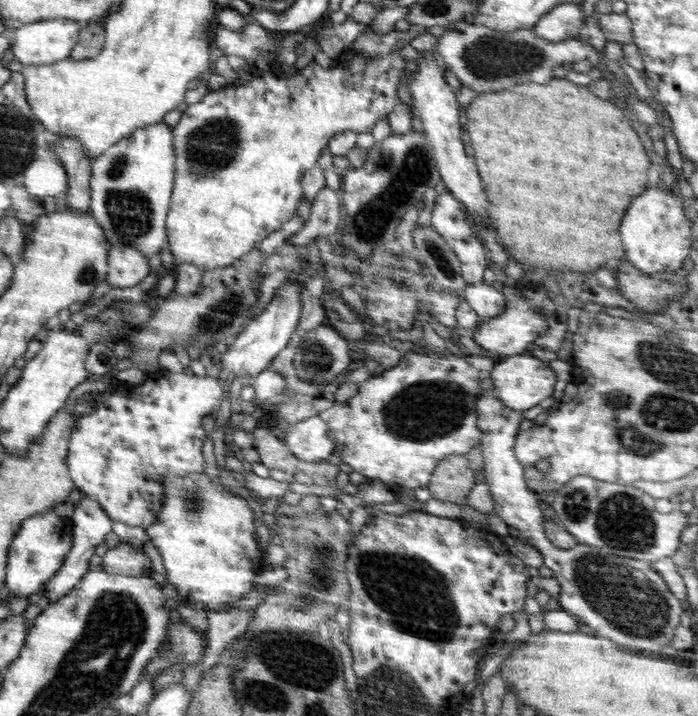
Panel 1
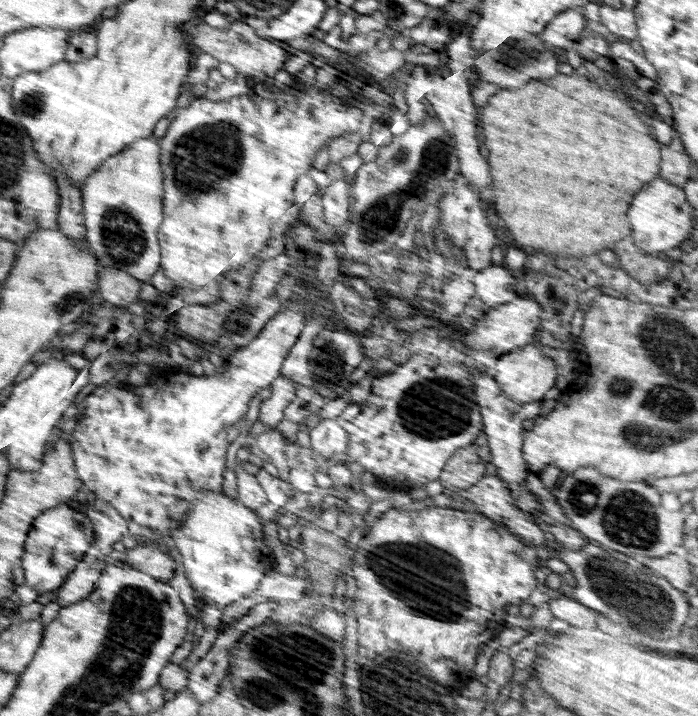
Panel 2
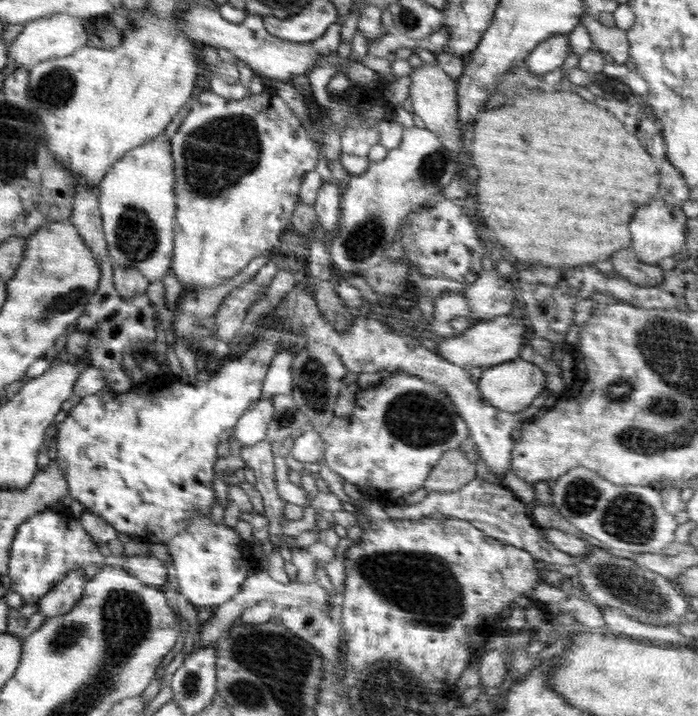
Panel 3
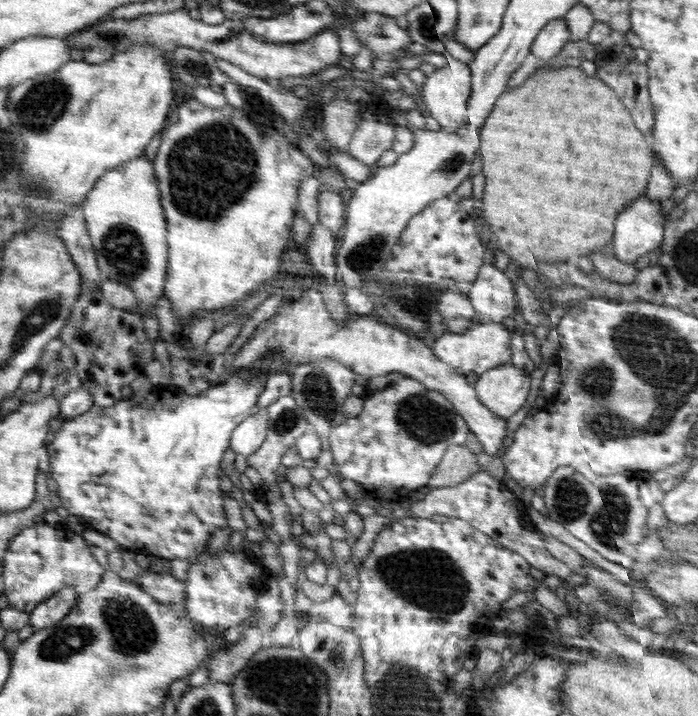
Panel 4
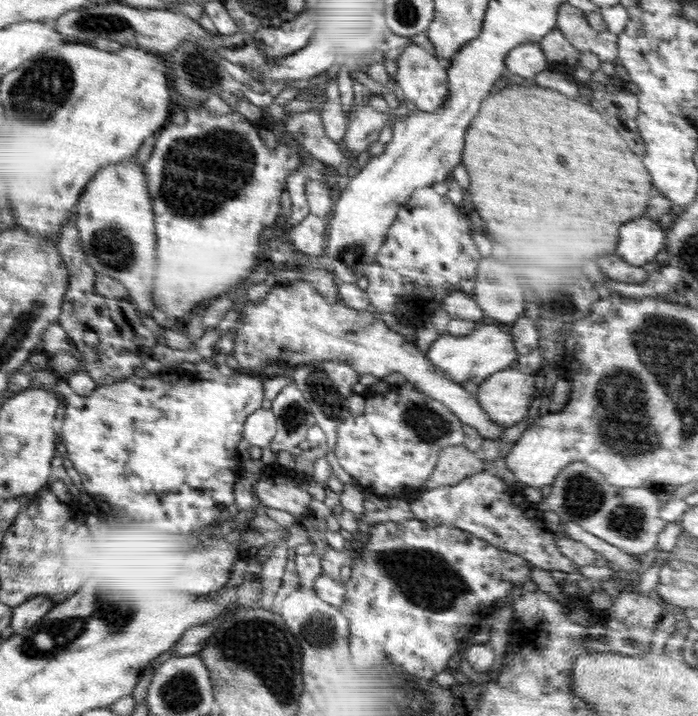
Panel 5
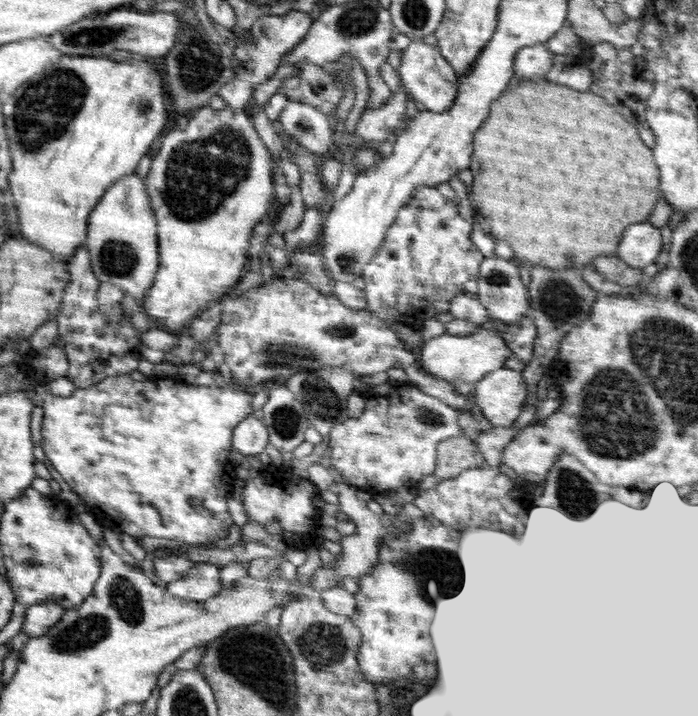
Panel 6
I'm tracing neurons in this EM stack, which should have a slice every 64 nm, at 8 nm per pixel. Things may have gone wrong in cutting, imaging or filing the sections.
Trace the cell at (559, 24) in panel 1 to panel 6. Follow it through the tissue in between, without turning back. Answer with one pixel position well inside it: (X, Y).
(532, 62)

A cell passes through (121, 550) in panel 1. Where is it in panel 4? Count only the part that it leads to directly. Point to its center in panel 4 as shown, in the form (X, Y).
(164, 587)

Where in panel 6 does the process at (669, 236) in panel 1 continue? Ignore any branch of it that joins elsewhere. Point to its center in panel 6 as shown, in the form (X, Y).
(642, 244)

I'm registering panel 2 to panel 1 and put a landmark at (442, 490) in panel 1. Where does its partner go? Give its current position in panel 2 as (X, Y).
(451, 485)

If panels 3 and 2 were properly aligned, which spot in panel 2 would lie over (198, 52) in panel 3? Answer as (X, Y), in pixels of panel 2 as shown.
(180, 59)

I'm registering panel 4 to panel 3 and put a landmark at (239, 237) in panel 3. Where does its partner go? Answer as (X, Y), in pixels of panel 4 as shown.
(242, 258)

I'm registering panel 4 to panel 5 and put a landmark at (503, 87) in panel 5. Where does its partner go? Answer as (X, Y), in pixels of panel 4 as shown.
(524, 79)

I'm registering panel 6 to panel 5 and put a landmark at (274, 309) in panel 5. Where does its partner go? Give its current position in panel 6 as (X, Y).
(269, 310)

